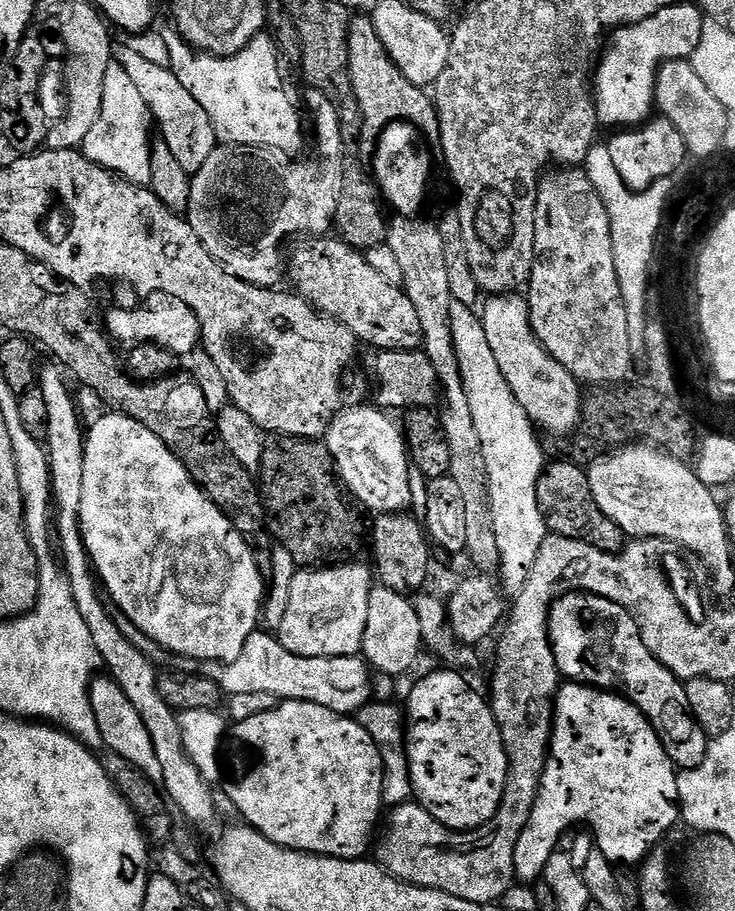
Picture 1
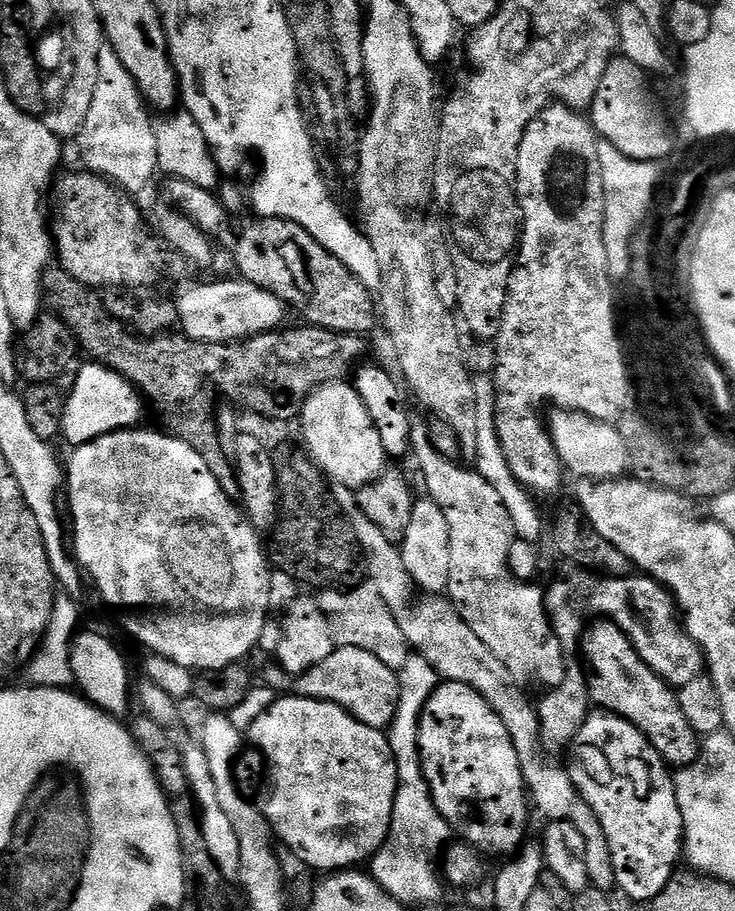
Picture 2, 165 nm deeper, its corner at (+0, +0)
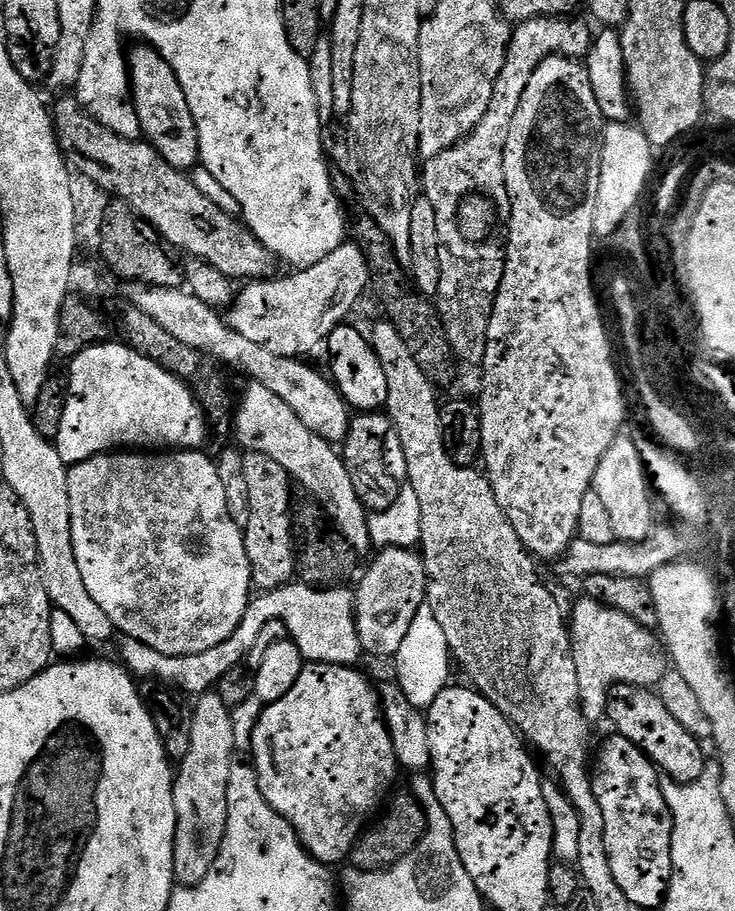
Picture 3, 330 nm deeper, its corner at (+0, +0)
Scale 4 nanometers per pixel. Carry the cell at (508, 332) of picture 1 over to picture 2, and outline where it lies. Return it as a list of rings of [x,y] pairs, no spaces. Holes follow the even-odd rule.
[[[556,410],[547,417],[546,427],[552,435],[560,462],[576,478],[586,480],[615,480],[629,471],[628,450],[620,436],[619,427],[606,420],[595,420],[581,412]]]

